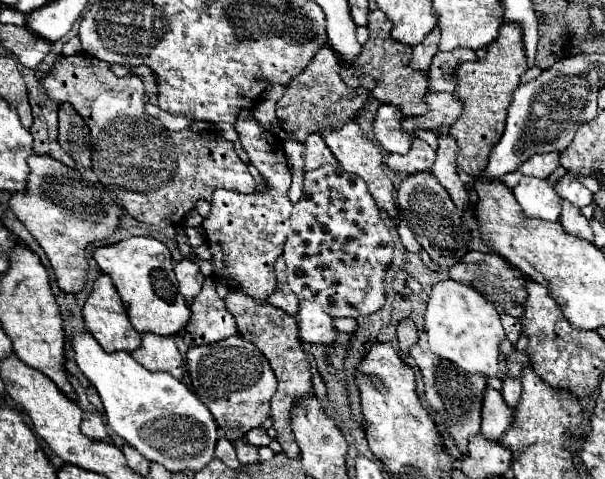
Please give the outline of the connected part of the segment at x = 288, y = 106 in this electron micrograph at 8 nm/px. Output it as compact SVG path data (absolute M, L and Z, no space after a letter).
M323 47L315 61L301 75L293 77L287 85L285 95L277 101L277 121L279 127L291 133L297 141L305 141L307 135L319 133L323 127L339 127L341 123L353 119L359 111L359 97L351 97L351 89L347 89L339 77L339 59L331 47Z

